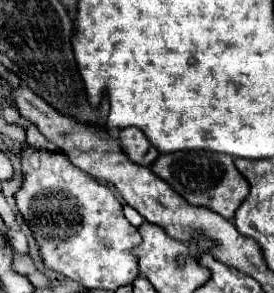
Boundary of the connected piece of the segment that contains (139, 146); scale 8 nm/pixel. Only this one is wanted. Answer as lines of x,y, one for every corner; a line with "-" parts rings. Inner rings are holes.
138,128
120,130
118,142
120,142
122,154
126,154
134,164
150,166
158,156
158,150
152,148
152,144
146,140
146,136

